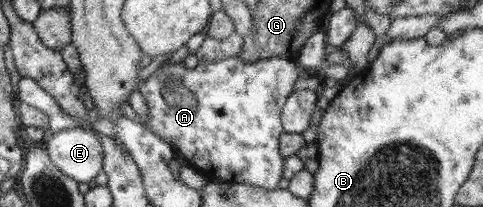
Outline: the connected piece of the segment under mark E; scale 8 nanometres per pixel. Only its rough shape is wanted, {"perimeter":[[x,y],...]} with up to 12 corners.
{"perimeter":[[77,127],[53,133],[57,169],[89,183],[103,167],[100,139]]}

